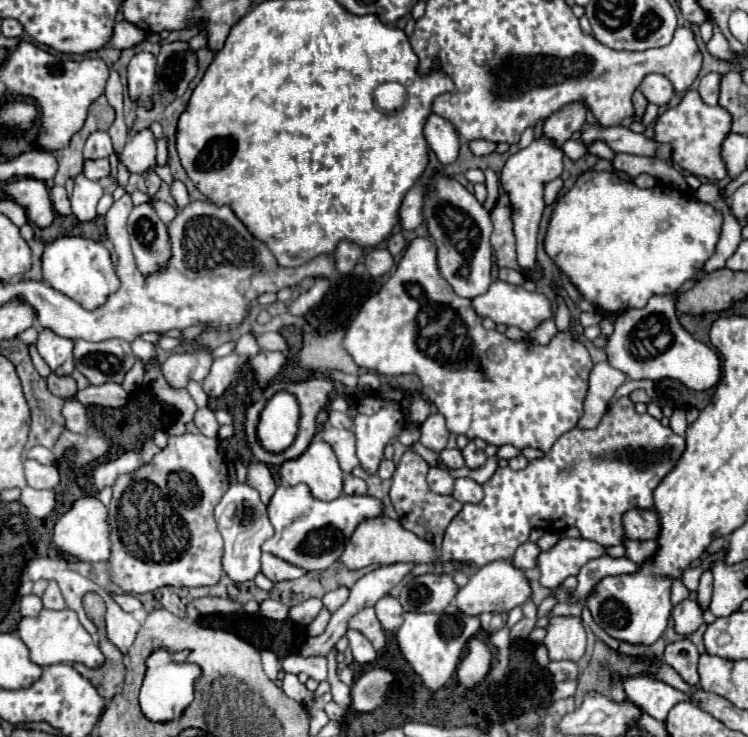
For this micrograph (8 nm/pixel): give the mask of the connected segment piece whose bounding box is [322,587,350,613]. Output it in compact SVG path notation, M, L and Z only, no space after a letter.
M338 587L338 591L330 591L330 593L326 593L324 595L324 607L330 611L330 613L334 613L344 601L346 601L346 595L348 595L350 591L346 589L346 587Z

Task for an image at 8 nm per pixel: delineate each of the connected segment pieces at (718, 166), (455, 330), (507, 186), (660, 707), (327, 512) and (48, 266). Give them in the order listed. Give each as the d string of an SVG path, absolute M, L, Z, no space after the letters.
M690 89L690 91L686 91L680 105L668 109L664 115L658 117L654 139L658 139L660 143L670 143L674 147L672 161L678 163L682 169L686 169L698 177L706 177L710 181L720 181L728 175L724 161L720 157L720 147L722 147L722 141L726 139L726 135L730 133L730 127L732 127L732 115L724 107L706 105L702 101L700 93Z
M424 237L408 245L398 269L384 283L382 291L362 305L346 329L344 347L354 361L368 371L378 371L382 375L418 375L422 393L446 417L446 425L452 433L466 435L468 439L480 437L496 447L514 445L518 449L536 447L550 451L560 435L576 427L584 409L592 369L586 347L574 341L570 333L558 333L550 345L542 347L536 343L522 345L498 331L486 331L472 301L458 297L440 275L436 247L432 253L432 245Z
M548 137L534 139L526 149L520 149L518 153L510 155L504 169L500 183L504 191L510 195L512 211L514 211L514 235L516 235L516 253L518 253L518 265L524 269L532 269L536 263L536 235L538 225L544 211L544 185L562 173L562 149L556 147L556 143Z
M628 677L628 679L624 679L622 687L630 701L642 703L642 707L646 707L646 713L658 721L664 721L668 711L676 703L690 701L690 699L686 699L686 695L682 695L682 691L678 691L666 683L654 681L650 677Z
M296 485L276 489L268 505L268 515L276 535L262 545L262 551L278 555L280 559L286 559L306 571L314 571L326 569L338 561L354 529L366 519L384 515L384 503L368 495L340 495L334 501L320 501L310 495L308 485Z
M58 237L56 241L48 243L42 255L42 269L46 283L88 311L102 307L106 299L120 287L110 251L102 243L86 237Z

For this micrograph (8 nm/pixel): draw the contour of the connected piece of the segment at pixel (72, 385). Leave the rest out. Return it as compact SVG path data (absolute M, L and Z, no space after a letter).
M52 373L46 381L48 381L50 391L52 391L54 395L58 395L58 397L72 397L72 395L76 395L76 391L78 391L76 381L74 381L72 377L58 377L58 375Z

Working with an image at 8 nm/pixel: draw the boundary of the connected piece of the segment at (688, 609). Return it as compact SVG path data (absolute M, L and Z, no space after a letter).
M684 599L672 609L672 619L674 619L676 633L688 637L702 625L702 609L698 607L696 601Z

